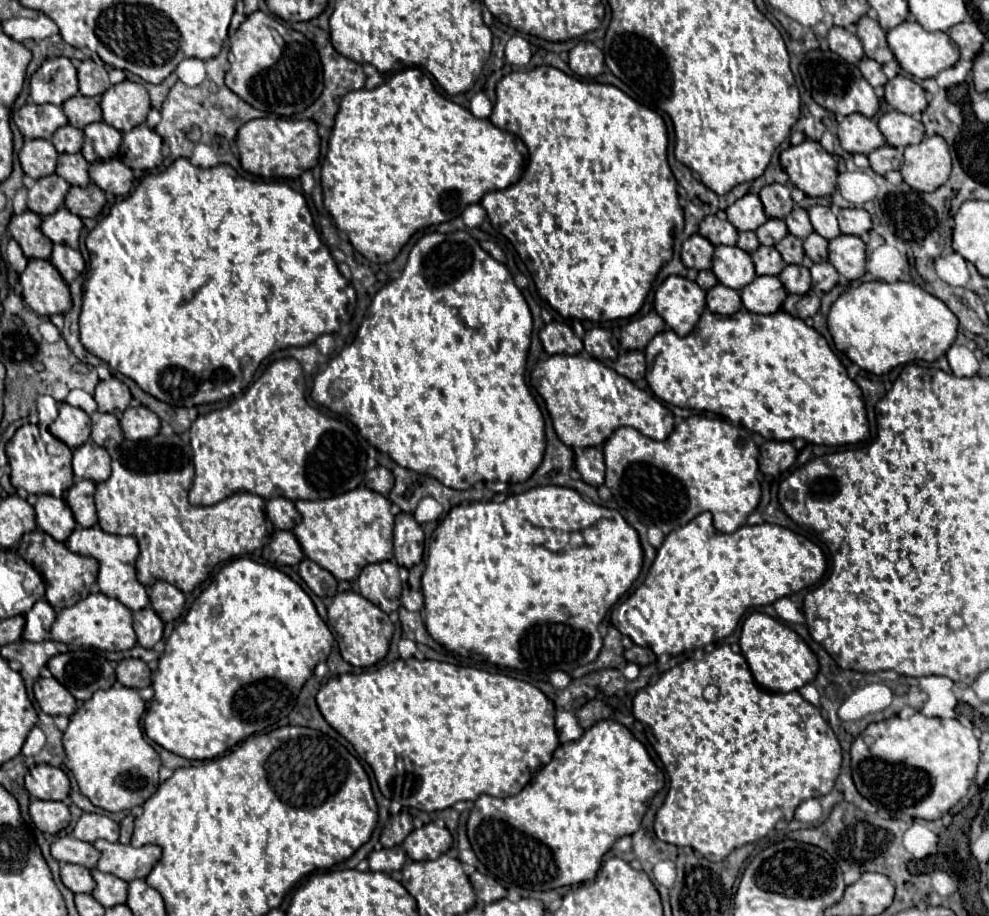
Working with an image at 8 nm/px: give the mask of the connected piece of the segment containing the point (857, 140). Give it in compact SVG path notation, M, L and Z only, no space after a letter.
M852 113L838 123L838 139L844 151L868 155L874 149L886 143L874 119L868 119L860 113Z

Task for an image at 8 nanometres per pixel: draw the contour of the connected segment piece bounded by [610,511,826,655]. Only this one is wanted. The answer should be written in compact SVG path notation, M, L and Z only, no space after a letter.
M706 511L706 513L700 513L698 517L694 517L688 525L678 527L678 529L674 529L674 531L670 531L670 533L666 535L662 547L656 551L656 559L654 559L654 563L652 563L652 567L650 567L650 571L648 571L644 583L642 583L624 603L620 603L618 607L612 609L610 621L612 621L612 625L614 625L622 635L628 635L636 645L642 645L642 647L648 645L656 655L662 655L662 653L680 655L680 653L684 653L684 651L694 651L694 649L698 649L698 647L704 647L704 645L708 645L708 643L714 643L714 641L720 641L720 639L728 637L728 635L736 629L740 617L742 617L750 607L770 605L770 603L778 601L780 597L788 597L788 595L792 595L792 593L798 593L798 591L802 591L802 589L809 588L822 579L824 569L826 569L824 553L820 551L818 545L814 545L814 543L812 543L810 539L806 539L804 535L798 535L798 533L794 533L794 531L790 531L790 529L784 529L784 527L772 525L772 523L742 525L742 527L740 527L738 531L734 531L734 533L720 533L720 531L716 531L716 529L712 527L712 515Z

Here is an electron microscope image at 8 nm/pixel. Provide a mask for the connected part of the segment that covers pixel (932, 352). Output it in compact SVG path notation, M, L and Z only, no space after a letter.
M870 281L842 293L828 313L834 347L860 369L884 375L912 361L936 361L956 339L956 315L934 295L914 283Z

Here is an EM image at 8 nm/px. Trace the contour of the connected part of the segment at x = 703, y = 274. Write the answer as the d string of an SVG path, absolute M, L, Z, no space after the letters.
M708 269L708 271L700 271L700 273L698 273L696 283L698 283L704 291L708 291L708 289L712 289L712 287L718 283L718 279L716 279L716 277L714 277L714 273Z

